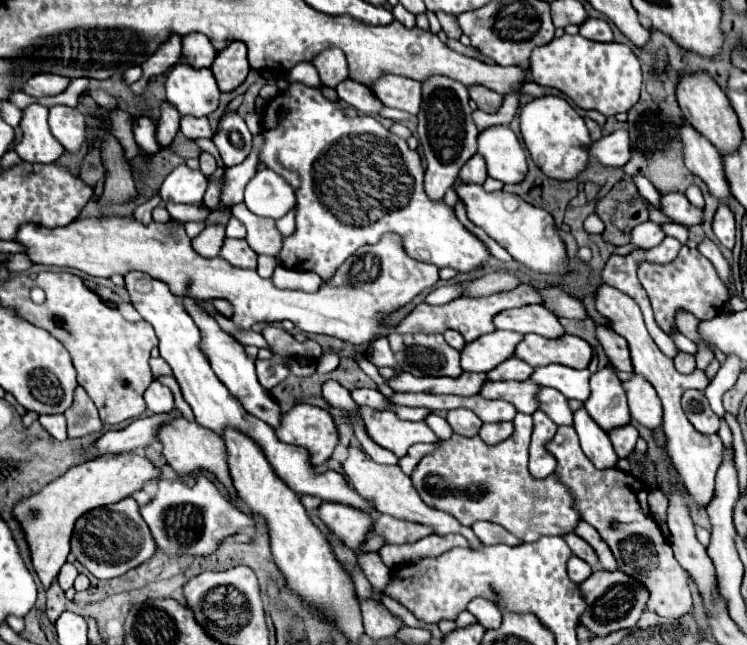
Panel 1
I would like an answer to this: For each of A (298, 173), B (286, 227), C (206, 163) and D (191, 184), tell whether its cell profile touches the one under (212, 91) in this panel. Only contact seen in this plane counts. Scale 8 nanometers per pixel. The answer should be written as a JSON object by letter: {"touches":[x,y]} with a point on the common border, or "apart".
{"A":"apart","B":"apart","C":"apart","D":"apart"}

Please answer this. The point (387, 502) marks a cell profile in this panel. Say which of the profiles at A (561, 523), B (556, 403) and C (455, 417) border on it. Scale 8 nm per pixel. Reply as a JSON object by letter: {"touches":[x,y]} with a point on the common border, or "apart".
{"A":{"touches":[435,507]},"B":"apart","C":"apart"}

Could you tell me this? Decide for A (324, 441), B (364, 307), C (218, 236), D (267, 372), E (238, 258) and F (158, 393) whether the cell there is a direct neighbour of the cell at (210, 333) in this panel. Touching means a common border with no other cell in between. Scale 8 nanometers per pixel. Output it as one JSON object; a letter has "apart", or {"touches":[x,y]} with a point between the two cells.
{"A":{"touches":[279,421]},"B":{"touches":[190,296]},"C":"apart","D":{"touches":[257,377]},"E":"apart","F":"apart"}

